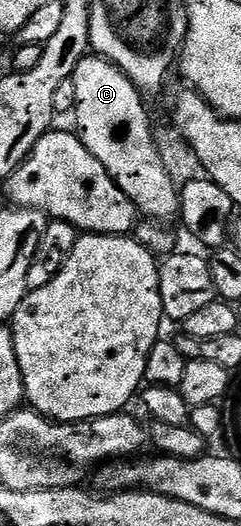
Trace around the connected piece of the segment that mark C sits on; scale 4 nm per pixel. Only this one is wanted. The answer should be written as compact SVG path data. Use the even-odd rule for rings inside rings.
M88 53L77 63L70 80L74 83L73 117L76 117L77 123L75 131L85 144L86 150L105 167L113 181L129 196L142 216L161 223L166 222L165 219L176 218L180 214L180 192L157 149L151 119L141 99L142 92L115 64L96 53Z

